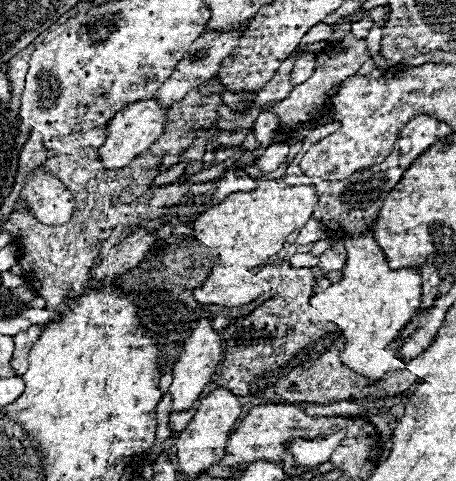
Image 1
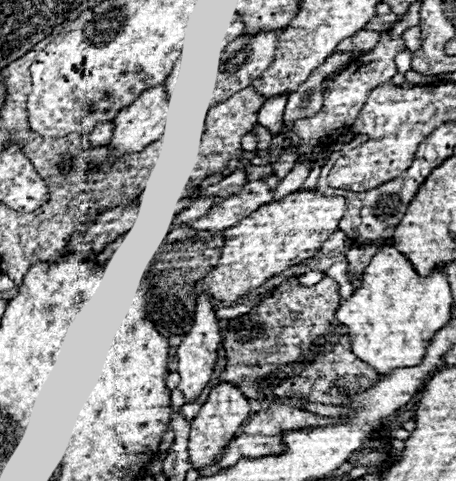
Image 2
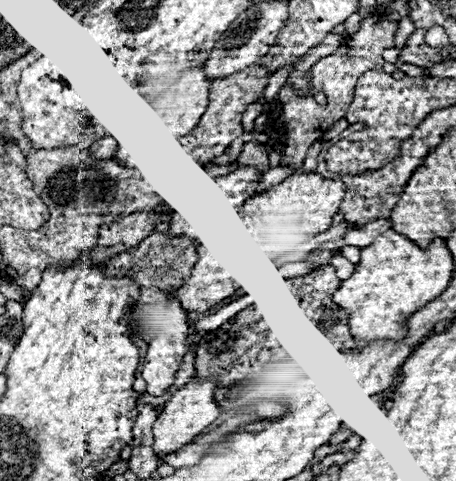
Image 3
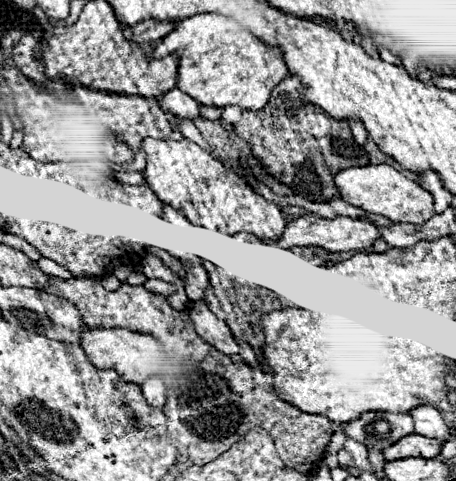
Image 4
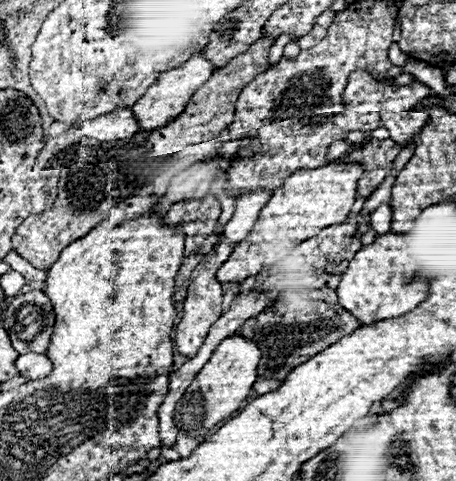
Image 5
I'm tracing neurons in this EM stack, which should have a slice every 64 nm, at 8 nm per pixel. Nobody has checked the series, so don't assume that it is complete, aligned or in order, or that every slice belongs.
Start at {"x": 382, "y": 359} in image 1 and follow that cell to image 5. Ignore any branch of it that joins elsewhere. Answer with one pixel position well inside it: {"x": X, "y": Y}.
{"x": 380, "y": 285}

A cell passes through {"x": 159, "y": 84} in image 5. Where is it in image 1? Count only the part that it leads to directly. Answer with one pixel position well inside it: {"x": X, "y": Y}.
{"x": 135, "y": 130}

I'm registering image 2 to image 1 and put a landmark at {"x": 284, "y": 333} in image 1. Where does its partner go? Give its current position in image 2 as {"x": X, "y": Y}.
{"x": 283, "y": 330}

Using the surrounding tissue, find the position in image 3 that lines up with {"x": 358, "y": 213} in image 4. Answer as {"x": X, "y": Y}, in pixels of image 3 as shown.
{"x": 177, "y": 377}

